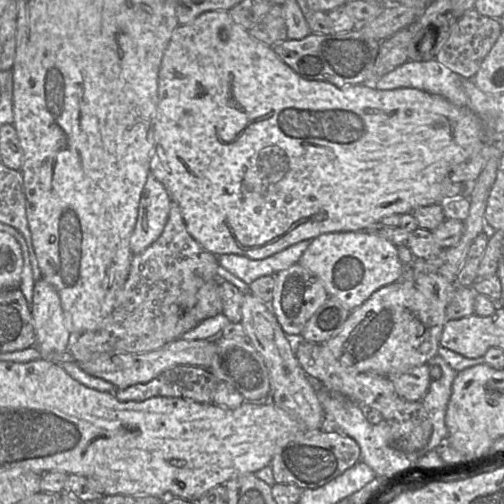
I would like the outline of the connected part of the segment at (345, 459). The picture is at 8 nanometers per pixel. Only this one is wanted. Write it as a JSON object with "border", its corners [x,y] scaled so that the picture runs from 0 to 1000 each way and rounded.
{"border":[[[615,851],[567,883],[536,919],[544,958],[625,970],[665,950],[714,915],[714,885],[675,855]]]}

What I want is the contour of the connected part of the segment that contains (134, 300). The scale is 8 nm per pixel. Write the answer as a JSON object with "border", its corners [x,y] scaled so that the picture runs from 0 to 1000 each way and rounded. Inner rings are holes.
{"border":[[[339,399],[337,421],[315,472],[262,510],[254,550],[232,579],[226,609],[192,655],[147,667],[137,698],[145,714],[163,718],[200,700],[282,700],[315,692],[357,671],[395,639],[387,631],[391,581],[405,562],[431,556],[431,510],[407,496],[371,458],[357,415]]]}

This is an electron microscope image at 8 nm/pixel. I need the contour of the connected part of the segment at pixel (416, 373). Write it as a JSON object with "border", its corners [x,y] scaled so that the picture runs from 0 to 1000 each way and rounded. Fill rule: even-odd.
{"border":[[[849,722],[812,732],[794,742],[766,746],[780,758],[790,784],[812,796],[837,794],[857,756],[853,724]]]}

